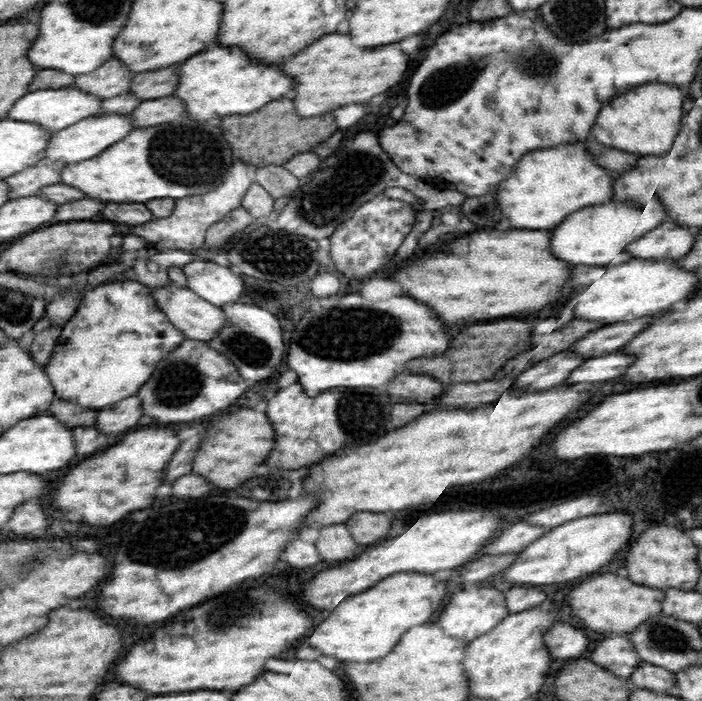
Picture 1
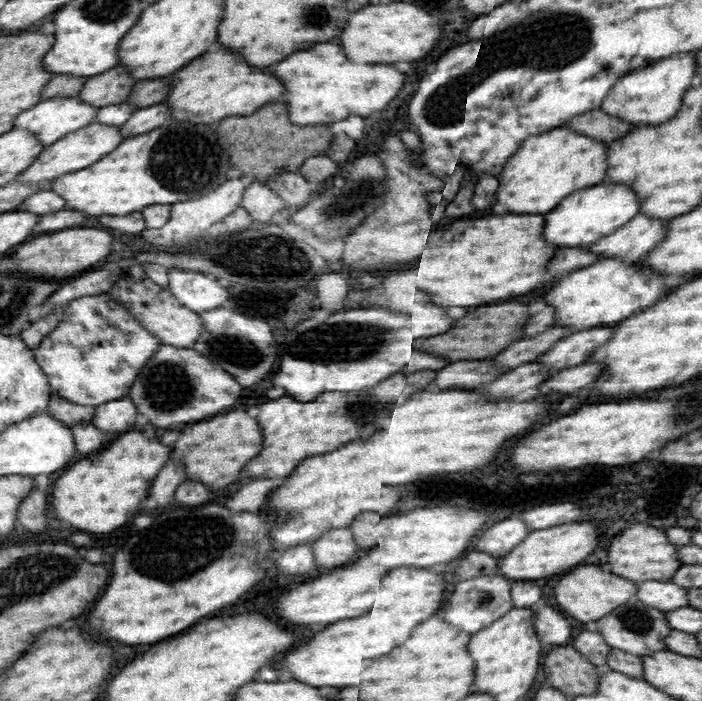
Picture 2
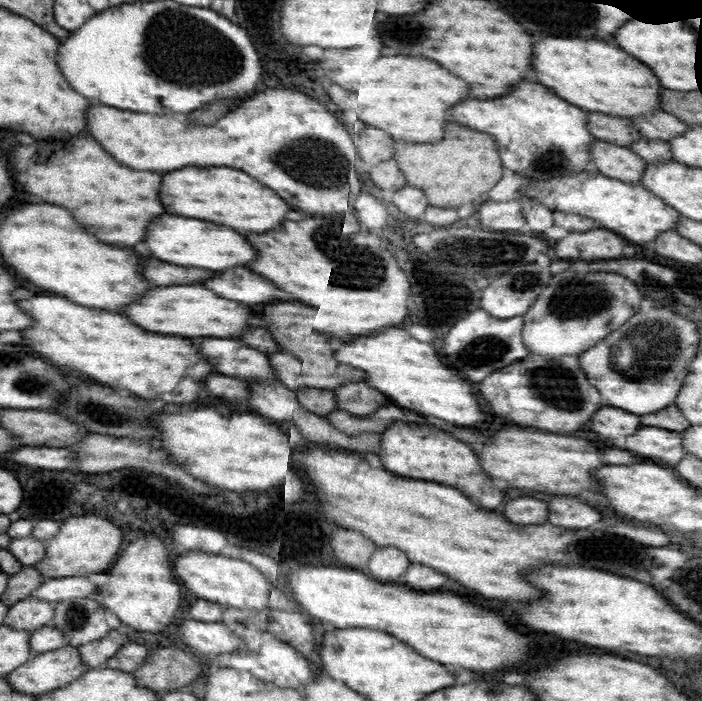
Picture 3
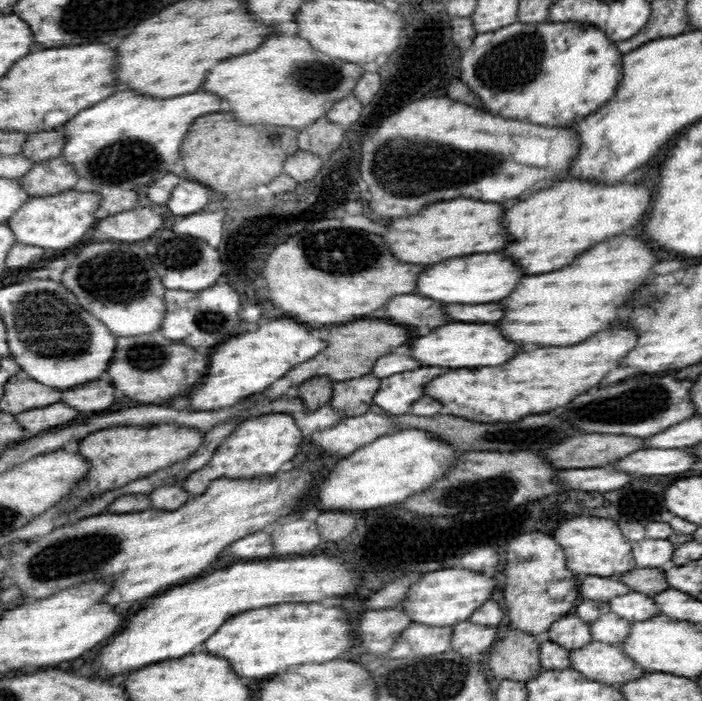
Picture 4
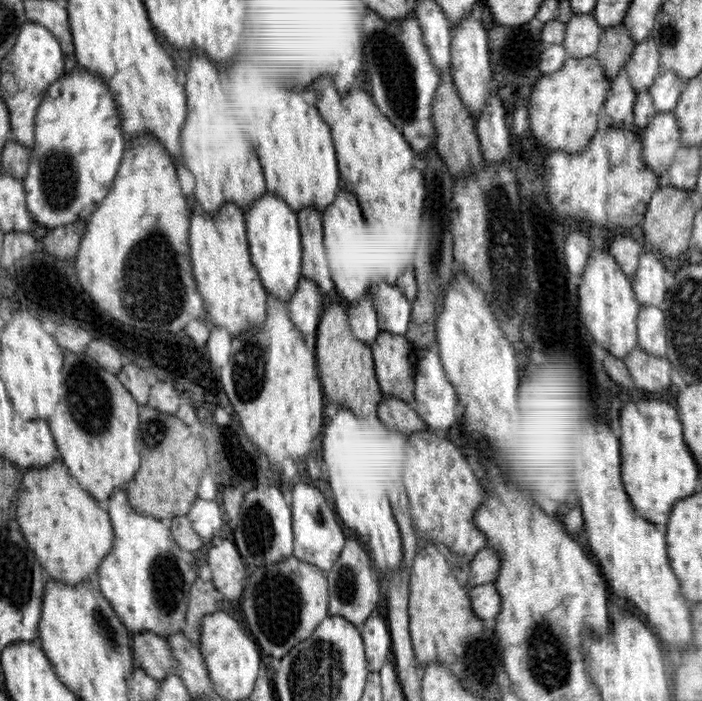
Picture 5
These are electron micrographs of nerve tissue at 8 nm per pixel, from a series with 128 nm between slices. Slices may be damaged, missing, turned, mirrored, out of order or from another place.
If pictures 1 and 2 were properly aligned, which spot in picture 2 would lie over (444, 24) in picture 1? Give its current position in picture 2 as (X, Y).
(449, 44)

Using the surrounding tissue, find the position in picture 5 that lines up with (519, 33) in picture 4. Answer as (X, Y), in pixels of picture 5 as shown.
(30, 166)

